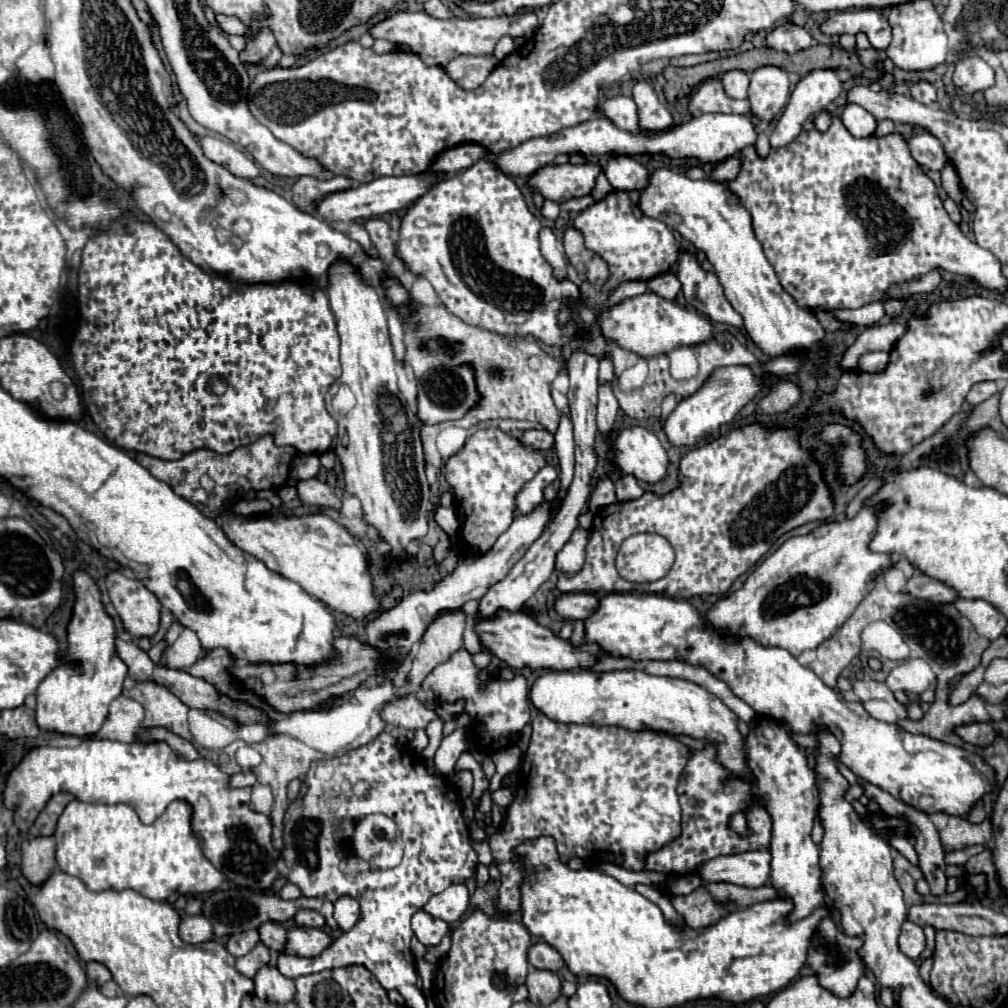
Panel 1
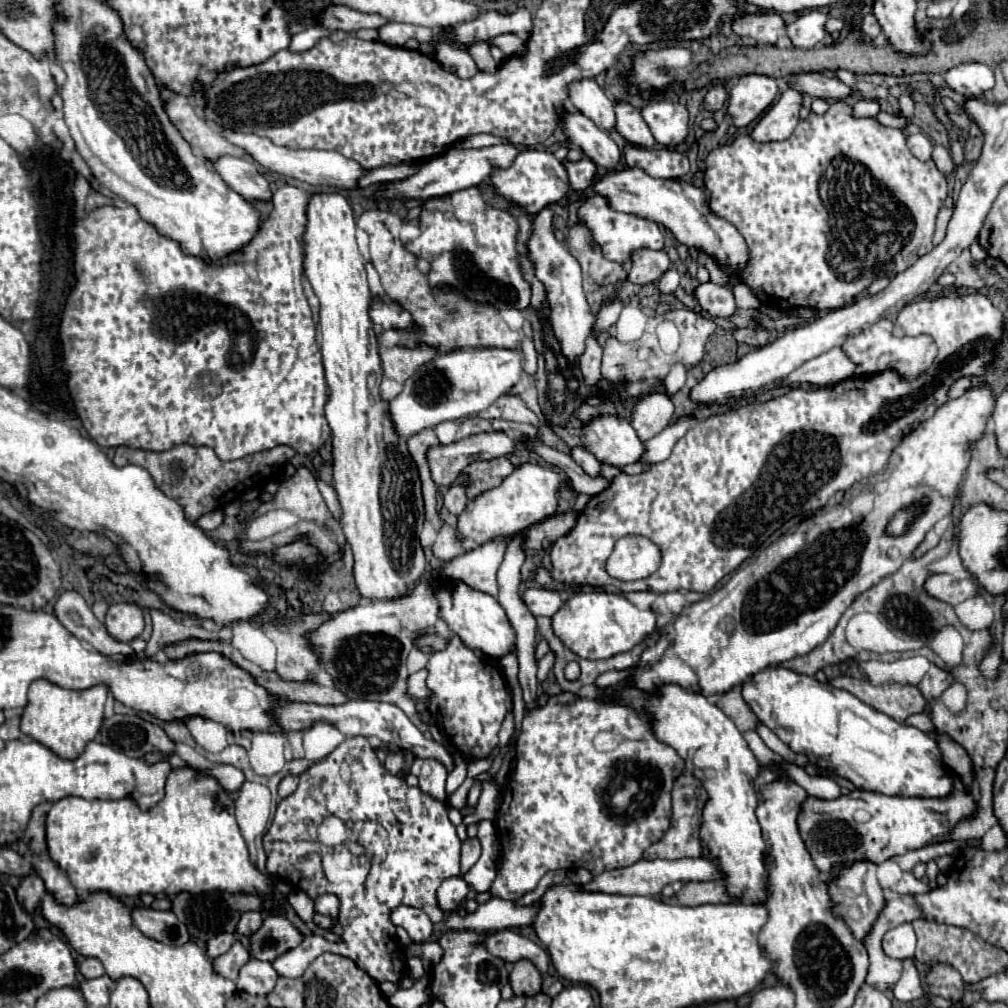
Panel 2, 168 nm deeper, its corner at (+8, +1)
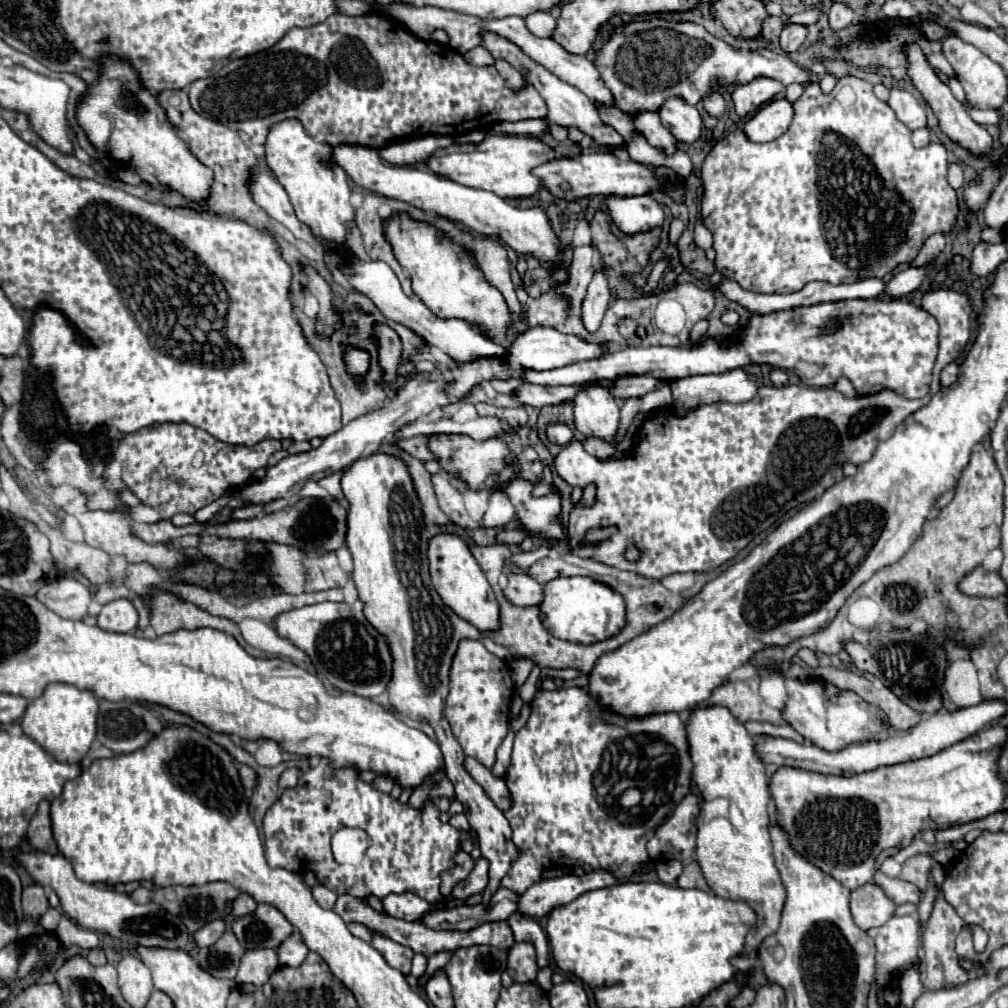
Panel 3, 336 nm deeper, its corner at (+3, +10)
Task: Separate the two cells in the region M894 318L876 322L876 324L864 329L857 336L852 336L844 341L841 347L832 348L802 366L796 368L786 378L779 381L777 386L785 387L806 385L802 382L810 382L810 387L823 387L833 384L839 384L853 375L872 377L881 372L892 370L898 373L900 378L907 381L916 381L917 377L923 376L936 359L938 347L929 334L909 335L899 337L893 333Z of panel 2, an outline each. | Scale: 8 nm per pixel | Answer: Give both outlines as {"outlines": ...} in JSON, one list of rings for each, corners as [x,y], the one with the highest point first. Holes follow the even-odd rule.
{"outlines":[[[[894,318],[876,322],[876,324],[864,329],[857,336],[852,336],[844,341],[841,348],[854,363],[854,375],[872,377],[881,372],[892,370],[898,373],[900,378],[907,381],[916,381],[917,377],[923,376],[936,359],[938,347],[929,334],[909,335],[899,337],[893,333]]],[[[841,347],[832,348],[802,366],[796,368],[786,378],[779,381],[777,386],[785,387],[806,385],[802,382],[810,382],[810,387],[823,387],[839,384],[854,375],[854,363],[852,363]]]]}

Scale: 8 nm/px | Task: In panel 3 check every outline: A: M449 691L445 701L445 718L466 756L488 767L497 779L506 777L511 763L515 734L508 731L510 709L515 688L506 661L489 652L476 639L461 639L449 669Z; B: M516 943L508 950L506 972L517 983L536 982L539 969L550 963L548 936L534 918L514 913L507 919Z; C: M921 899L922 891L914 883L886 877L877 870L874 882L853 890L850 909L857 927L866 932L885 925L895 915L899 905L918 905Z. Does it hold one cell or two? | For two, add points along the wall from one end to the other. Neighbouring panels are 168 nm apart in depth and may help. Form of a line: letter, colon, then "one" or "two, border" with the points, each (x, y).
A: two, border (508, 731), (495, 751), (494, 762), (490, 768)
B: two, border (516, 942), (528, 941), (532, 944), (539, 968)
C: two, border (874, 882), (887, 893), (897, 906)

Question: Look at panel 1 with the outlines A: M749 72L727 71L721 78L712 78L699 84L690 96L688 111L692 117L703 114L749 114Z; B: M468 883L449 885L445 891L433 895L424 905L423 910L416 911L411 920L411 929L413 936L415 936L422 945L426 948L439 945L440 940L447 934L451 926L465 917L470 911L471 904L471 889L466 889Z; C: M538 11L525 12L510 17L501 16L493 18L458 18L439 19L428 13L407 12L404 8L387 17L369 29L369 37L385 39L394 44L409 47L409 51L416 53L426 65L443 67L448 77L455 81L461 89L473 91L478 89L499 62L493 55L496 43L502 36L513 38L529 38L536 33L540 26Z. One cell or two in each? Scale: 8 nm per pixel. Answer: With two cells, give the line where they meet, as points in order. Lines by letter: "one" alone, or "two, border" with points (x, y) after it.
A: two, border (721, 78), (723, 89), (730, 96), (736, 99), (746, 98)
B: two, border (422, 910), (445, 920), (450, 926)
C: two, border (492, 54), (460, 54), (455, 56), (444, 67)

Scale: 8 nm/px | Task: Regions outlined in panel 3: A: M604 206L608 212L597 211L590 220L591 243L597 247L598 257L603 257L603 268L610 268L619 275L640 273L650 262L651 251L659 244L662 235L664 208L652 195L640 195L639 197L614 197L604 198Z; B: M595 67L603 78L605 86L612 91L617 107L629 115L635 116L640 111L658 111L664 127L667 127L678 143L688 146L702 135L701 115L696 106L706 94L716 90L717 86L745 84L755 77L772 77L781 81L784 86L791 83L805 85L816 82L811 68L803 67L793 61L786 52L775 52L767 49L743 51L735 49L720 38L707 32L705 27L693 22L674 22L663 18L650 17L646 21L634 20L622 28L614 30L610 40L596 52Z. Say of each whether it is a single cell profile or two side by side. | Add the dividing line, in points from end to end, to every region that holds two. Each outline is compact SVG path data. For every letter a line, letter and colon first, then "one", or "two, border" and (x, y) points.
A: two, border (608, 212), (611, 223), (625, 234), (634, 234), (653, 227), (661, 228)
B: two, border (695, 106), (678, 96), (669, 96), (660, 105), (658, 110)

